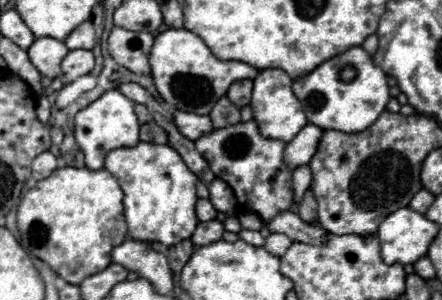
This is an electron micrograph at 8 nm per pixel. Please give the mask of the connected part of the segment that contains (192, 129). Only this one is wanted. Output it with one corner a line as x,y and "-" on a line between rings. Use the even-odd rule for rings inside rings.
174,112
176,128
184,132
188,140
198,140
200,136
212,132
212,120
210,116
196,116
192,112

